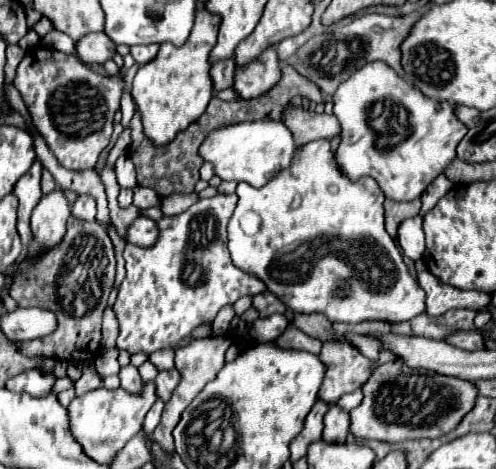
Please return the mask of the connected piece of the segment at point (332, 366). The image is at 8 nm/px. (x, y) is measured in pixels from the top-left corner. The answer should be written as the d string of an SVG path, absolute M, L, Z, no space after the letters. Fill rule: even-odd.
M349 342L323 344L319 360L325 364L325 378L319 388L319 400L325 404L337 404L343 394L359 388L369 378L373 364Z

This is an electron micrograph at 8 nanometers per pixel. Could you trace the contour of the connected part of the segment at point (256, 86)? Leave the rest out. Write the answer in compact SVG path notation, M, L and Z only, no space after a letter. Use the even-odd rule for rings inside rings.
M273 48L261 52L261 56L235 70L233 90L239 98L251 100L273 88L279 80L279 58Z

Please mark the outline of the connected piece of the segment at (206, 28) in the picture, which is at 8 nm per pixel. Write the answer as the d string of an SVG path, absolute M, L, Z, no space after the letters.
M199 6L195 10L195 24L187 42L179 48L169 42L159 44L157 56L151 62L143 64L135 74L131 96L141 114L145 136L153 144L167 144L177 132L185 130L193 120L197 120L197 116L201 116L201 112L205 112L213 96L209 52L217 42L219 22L221 18L217 14L211 14Z

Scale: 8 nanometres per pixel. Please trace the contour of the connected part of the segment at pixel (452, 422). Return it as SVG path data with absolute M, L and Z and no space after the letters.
M387 362L379 366L363 386L363 402L353 408L351 432L357 438L405 442L419 438L441 438L453 432L465 414L475 406L477 388L465 380L441 376L435 372L409 372L403 364Z

